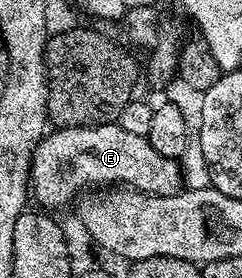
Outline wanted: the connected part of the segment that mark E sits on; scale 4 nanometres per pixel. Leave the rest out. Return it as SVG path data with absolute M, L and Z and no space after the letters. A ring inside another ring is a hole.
M116 122L101 124L91 128L58 128L42 137L38 149L34 152L34 161L30 167L30 191L33 199L43 204L46 210L62 208L74 200L74 180L82 184L106 184L102 186L125 186L139 192L151 192L154 196L171 196L183 191L182 168L178 160L168 158L152 146L152 142L140 134L124 130Z

